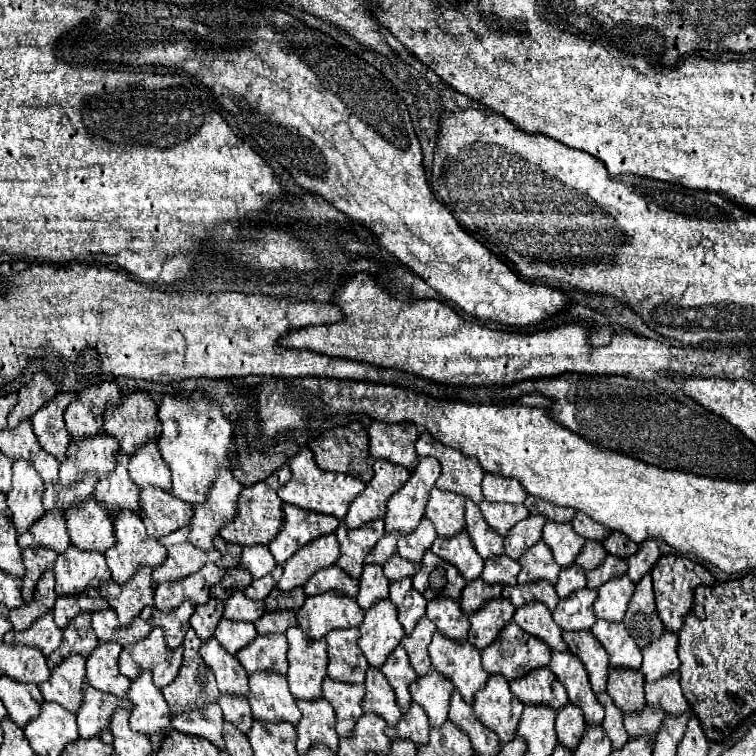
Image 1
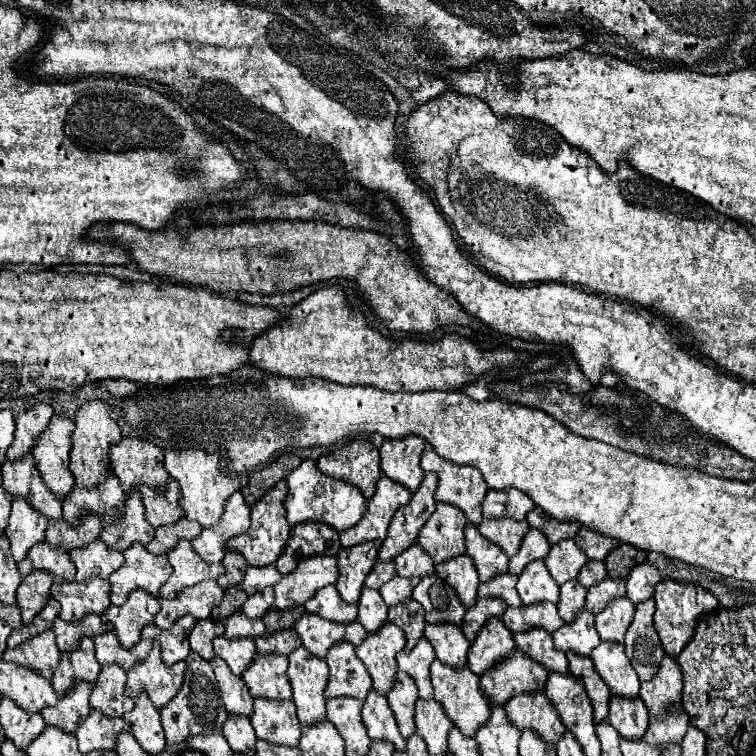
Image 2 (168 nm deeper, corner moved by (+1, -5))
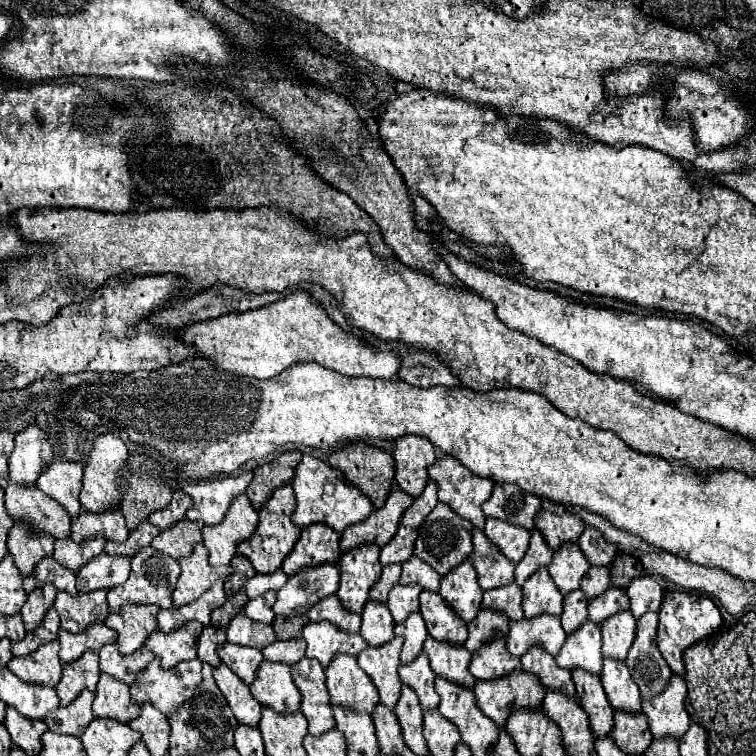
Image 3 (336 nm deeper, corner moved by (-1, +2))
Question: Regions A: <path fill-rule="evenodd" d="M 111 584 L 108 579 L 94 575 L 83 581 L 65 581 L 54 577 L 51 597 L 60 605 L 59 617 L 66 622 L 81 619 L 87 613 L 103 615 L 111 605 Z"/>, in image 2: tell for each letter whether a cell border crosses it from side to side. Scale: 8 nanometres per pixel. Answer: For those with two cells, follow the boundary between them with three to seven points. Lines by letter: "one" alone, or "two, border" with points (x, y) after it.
A: one

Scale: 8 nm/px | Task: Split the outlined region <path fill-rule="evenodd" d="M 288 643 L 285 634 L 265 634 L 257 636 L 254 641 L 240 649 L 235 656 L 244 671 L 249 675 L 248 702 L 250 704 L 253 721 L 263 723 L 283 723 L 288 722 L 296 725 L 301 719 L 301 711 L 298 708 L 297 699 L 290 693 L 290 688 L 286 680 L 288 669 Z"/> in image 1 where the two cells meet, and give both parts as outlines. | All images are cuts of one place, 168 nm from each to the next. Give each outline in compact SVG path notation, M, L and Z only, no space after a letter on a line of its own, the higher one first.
M257 634L254 641L240 649L235 657L249 676L270 671L285 676L289 666L288 648L285 634Z
M258 672L249 676L248 702L250 704L253 721L263 723L283 723L288 722L296 725L301 719L301 711L298 708L297 699L290 693L290 688L286 676L279 673Z

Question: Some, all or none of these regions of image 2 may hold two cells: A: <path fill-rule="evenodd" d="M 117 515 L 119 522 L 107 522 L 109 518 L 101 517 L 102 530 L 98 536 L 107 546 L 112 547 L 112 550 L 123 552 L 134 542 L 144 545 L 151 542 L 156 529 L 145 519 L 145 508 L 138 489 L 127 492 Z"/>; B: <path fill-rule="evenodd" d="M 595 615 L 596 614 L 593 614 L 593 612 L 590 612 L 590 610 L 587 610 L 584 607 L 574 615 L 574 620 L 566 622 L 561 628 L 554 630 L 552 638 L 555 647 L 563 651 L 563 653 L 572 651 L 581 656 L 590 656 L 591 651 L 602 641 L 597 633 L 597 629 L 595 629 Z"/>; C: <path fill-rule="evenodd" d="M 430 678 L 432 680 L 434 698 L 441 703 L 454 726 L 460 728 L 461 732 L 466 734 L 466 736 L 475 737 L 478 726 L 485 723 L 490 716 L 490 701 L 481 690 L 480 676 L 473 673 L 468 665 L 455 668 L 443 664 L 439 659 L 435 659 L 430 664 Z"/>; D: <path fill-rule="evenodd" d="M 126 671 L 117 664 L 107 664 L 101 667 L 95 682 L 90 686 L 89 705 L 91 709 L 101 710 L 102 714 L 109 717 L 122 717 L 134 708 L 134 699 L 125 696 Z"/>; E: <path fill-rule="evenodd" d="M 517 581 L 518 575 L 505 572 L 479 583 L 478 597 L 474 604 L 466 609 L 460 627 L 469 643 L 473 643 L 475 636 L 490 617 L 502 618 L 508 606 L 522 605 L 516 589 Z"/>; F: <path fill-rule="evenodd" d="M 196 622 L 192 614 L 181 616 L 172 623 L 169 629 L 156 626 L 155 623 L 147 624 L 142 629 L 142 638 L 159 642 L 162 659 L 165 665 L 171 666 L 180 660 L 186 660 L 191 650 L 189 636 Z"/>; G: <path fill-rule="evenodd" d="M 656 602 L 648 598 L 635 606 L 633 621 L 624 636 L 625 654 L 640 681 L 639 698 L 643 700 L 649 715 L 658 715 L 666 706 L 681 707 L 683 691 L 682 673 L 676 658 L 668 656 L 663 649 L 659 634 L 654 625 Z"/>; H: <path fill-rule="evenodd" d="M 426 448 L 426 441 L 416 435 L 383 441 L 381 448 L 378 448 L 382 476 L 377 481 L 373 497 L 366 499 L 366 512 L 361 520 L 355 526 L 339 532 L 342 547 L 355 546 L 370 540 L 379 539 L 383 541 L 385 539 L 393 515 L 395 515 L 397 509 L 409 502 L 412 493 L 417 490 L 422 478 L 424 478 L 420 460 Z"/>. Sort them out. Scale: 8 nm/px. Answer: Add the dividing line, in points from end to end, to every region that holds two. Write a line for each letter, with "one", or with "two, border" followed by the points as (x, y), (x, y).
A: one
B: one
C: one
D: one
E: two, border (478, 597), (500, 597), (508, 605)
F: one
G: two, border (665, 654), (661, 658), (653, 676), (640, 682)
H: two, border (382, 473), (384, 472), (412, 492)

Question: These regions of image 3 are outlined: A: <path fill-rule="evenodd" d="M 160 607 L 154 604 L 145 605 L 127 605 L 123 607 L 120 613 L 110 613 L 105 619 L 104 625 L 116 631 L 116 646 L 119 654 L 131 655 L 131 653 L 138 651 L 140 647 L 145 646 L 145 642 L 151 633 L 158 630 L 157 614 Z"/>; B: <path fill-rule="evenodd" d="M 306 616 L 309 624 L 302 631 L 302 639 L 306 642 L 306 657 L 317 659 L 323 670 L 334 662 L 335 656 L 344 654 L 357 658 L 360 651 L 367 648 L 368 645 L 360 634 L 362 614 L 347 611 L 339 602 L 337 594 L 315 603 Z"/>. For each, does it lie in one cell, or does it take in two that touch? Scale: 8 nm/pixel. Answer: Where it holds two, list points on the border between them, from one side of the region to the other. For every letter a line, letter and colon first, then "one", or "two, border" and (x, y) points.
A: one
B: two, border (309, 622), (328, 621), (345, 633), (359, 634)

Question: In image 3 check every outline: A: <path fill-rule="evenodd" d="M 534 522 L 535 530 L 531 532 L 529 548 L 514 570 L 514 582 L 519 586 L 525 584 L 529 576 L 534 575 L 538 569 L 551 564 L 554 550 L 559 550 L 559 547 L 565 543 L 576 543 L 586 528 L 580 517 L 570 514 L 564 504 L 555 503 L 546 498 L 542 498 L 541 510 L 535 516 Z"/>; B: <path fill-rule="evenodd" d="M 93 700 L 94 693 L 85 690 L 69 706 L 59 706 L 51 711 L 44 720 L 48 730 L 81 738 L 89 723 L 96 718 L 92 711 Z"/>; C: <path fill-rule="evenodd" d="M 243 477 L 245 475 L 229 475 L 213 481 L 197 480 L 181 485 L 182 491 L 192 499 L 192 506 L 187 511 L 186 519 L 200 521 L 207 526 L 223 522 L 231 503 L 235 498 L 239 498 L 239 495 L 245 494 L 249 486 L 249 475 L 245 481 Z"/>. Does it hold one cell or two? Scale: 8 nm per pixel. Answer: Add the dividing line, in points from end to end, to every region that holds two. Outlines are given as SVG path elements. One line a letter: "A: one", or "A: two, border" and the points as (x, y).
A: two, border (535, 527), (543, 539), (553, 550)
B: one
C: one

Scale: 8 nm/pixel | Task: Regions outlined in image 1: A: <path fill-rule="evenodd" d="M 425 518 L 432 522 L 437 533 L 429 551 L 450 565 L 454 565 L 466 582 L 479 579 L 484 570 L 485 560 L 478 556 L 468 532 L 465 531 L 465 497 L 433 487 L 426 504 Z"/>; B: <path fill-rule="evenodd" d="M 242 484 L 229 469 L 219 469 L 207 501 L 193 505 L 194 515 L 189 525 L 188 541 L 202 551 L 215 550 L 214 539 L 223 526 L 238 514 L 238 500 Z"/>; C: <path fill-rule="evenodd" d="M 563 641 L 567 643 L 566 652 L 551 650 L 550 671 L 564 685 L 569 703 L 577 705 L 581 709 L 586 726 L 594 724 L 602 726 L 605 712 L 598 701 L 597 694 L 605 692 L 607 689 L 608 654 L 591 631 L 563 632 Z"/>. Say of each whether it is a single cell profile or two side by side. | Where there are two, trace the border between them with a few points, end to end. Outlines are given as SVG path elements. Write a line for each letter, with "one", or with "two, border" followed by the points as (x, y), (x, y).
A: two, border (464, 530), (449, 537), (437, 536)
B: one
C: two, border (567, 650), (583, 664), (591, 688), (596, 694)

